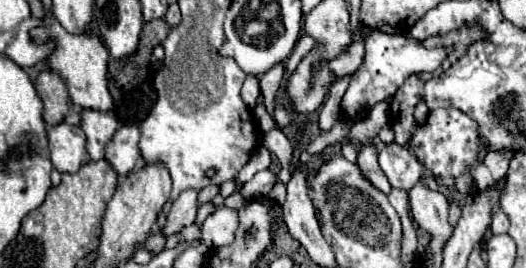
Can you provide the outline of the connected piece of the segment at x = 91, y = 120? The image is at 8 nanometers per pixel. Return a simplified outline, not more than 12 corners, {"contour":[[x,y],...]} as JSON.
{"contour":[[81,109],[87,153],[103,159],[117,119],[107,111]]}

